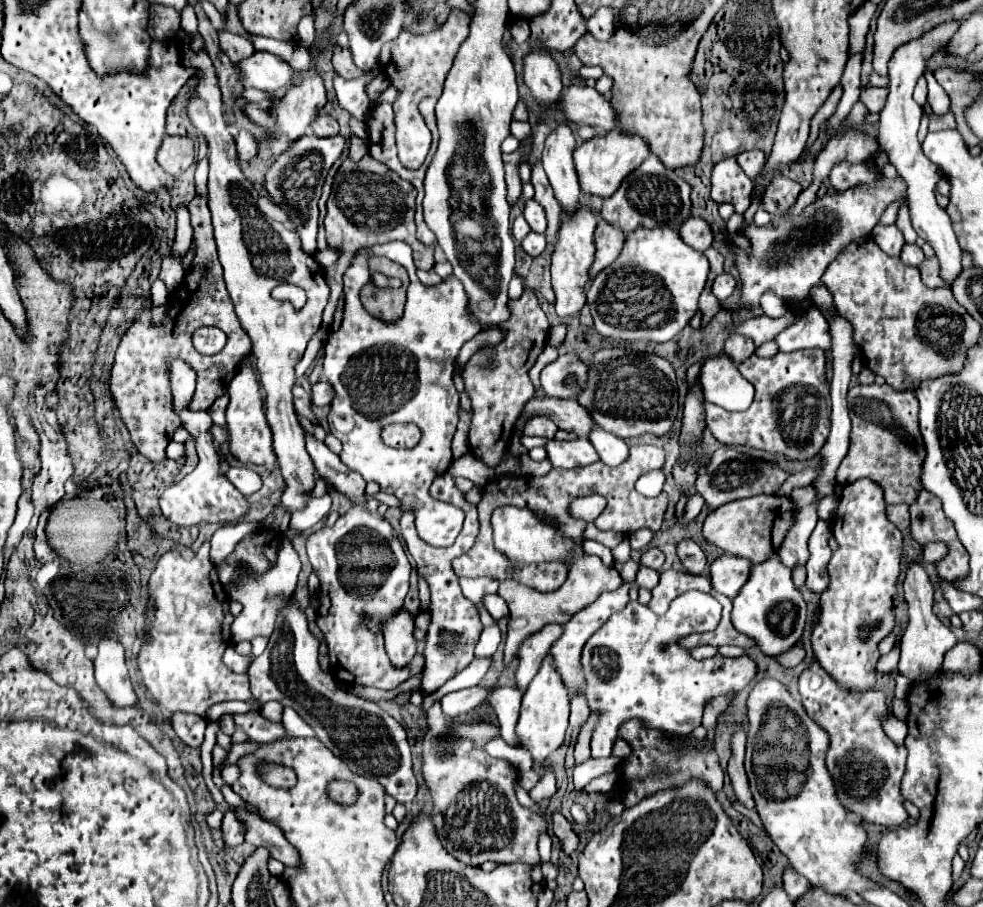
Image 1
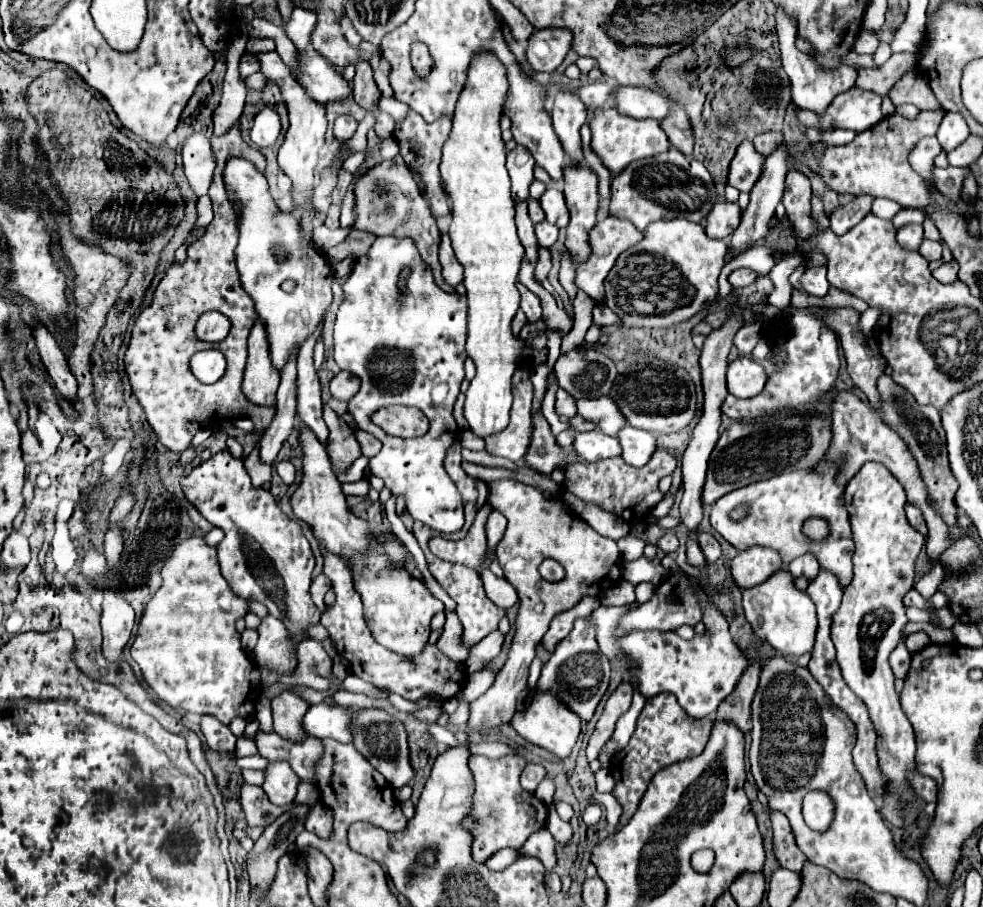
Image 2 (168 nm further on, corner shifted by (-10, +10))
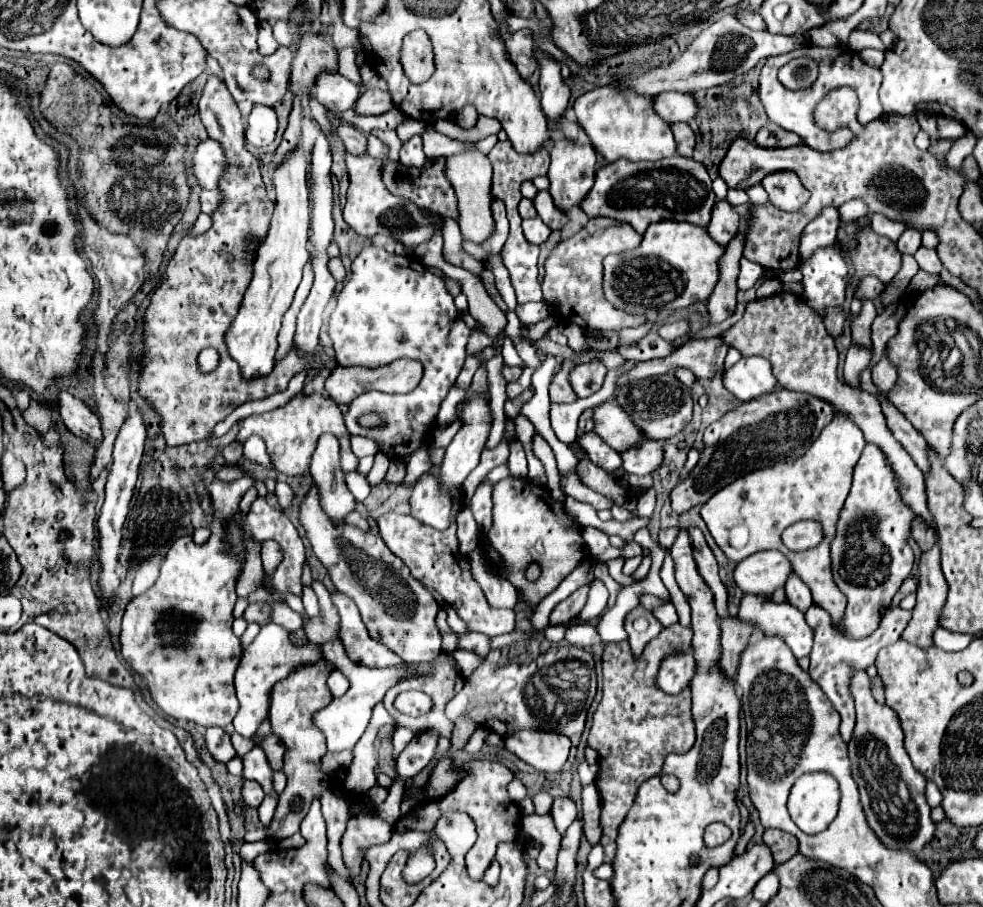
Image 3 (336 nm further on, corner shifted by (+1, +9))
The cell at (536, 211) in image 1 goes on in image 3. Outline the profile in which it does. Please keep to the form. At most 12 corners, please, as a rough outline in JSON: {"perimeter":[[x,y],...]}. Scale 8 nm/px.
{"perimeter":[[539,191],[535,209],[551,227],[561,229],[569,217],[549,191]]}

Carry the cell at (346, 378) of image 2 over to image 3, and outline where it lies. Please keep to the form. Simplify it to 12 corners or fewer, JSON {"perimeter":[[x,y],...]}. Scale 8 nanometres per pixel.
{"perimeter":[[417,361],[379,369],[337,367],[329,397],[349,405],[365,391],[407,393],[419,385]]}

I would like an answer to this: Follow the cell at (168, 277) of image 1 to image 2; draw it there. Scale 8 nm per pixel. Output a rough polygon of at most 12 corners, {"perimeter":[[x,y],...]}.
{"perimeter":[[198,198],[194,230],[200,230],[212,220],[210,198]]}

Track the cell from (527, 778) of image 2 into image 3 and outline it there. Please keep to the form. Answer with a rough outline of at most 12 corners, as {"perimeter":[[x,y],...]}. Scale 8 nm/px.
{"perimeter":[[519,779],[509,783],[509,797],[519,803],[527,795]]}

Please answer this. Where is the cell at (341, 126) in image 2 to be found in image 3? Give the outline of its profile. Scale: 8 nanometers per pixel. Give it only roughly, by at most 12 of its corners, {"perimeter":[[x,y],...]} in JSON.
{"perimeter":[[339,125],[335,133],[345,149],[367,155],[367,135],[353,125]]}

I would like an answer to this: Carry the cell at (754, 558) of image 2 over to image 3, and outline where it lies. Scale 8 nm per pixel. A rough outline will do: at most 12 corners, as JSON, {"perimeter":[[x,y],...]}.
{"perimeter":[[759,551],[735,567],[745,593],[771,595],[793,567],[783,553]]}

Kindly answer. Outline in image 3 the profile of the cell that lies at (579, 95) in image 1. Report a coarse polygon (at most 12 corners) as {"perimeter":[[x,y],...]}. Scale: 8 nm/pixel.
{"perimeter":[[659,93],[655,111],[667,121],[699,113],[693,93]]}

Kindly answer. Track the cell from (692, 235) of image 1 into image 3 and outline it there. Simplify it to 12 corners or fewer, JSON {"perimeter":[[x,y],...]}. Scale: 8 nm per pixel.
{"perimeter":[[715,203],[713,219],[707,225],[719,245],[739,233],[741,217],[727,203]]}

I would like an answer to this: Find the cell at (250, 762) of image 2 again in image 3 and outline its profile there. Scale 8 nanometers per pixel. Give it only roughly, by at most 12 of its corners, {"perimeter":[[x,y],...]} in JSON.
{"perimeter":[[253,747],[243,759],[245,779],[261,783],[263,791],[273,791],[273,769],[261,747]]}

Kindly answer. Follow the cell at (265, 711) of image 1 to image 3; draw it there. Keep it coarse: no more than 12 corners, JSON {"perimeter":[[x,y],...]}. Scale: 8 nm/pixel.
{"perimeter":[[321,657],[271,689],[269,721],[285,745],[287,787],[269,833],[299,831],[329,787],[325,735],[313,715],[331,703]]}

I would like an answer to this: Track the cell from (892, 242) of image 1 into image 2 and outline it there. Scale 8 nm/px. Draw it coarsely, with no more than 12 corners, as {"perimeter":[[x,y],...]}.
{"perimeter":[[920,224],[900,226],[898,244],[918,250],[924,232]]}

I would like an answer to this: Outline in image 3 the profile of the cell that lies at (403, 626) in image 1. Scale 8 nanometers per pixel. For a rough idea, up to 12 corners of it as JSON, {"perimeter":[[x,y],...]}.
{"perimeter":[[299,517],[371,637],[407,663],[443,653],[441,605],[379,535]]}

